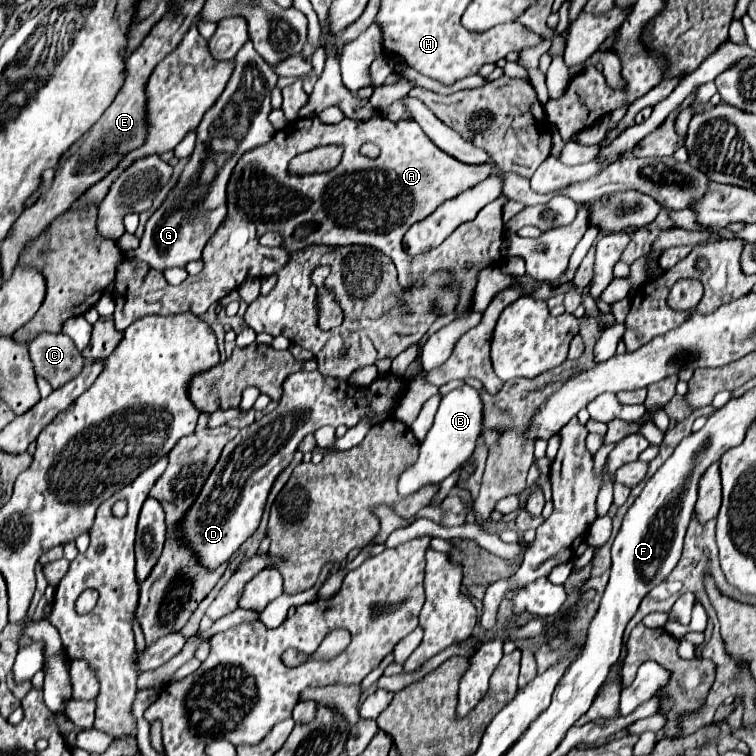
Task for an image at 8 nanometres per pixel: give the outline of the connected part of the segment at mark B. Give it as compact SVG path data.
M465 384L443 396L439 410L435 414L433 428L427 434L427 438L421 442L421 452L417 462L411 468L407 468L399 478L399 494L407 496L425 484L443 482L453 470L463 466L463 462L467 462L473 456L481 432L483 432L483 404L475 388Z

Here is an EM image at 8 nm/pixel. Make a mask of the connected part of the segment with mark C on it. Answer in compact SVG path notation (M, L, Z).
M39 334L29 346L35 374L45 378L55 390L73 380L85 366L81 352L65 334Z

